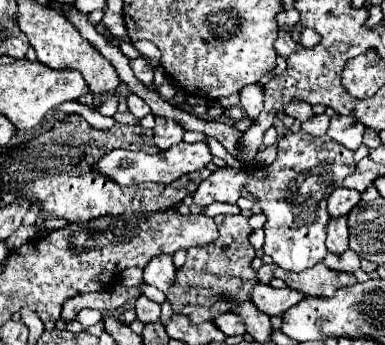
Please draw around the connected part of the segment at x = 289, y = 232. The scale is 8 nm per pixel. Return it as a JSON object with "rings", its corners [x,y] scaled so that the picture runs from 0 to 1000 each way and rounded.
{"rings":[[[743,380],[722,403],[722,455],[706,478],[660,478],[649,490],[571,484],[514,536],[499,583],[519,600],[556,586],[610,591],[626,548],[649,554],[665,577],[675,577],[681,617],[691,623],[691,699],[681,728],[701,739],[722,774],[774,791],[816,774],[847,745],[847,641],[857,641],[847,583],[857,559],[888,536],[894,513],[909,507],[914,484],[914,438],[862,403],[810,397],[790,380]]]}

